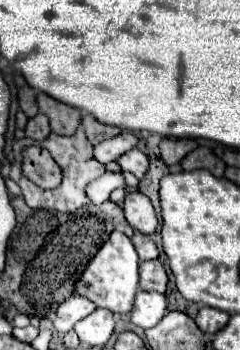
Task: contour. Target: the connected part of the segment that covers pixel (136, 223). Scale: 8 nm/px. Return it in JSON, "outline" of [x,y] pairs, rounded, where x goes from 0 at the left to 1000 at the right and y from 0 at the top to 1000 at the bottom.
{"outline":[[[542,549],[525,554],[517,571],[517,611],[533,640],[592,663],[592,669],[642,669],[650,646],[658,646],[658,623],[642,611],[642,589],[617,571],[617,560],[600,560],[592,549]]]}

